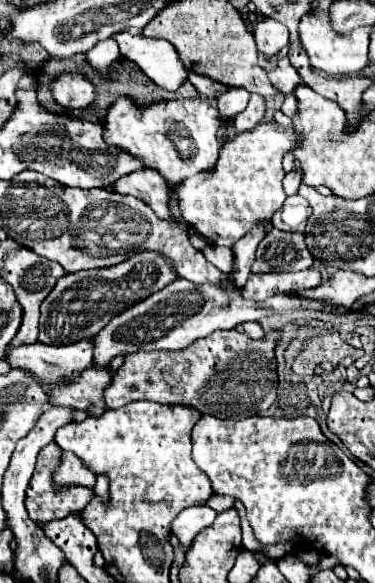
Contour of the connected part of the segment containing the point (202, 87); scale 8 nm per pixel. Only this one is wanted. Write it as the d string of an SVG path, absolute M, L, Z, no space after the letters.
M188 73L188 81L196 87L196 91L198 93L202 93L202 95L212 95L212 97L216 97L216 91L222 91L222 83L218 83L218 81L214 81L214 79L210 79L210 77L204 77L204 75L198 75L198 73Z

